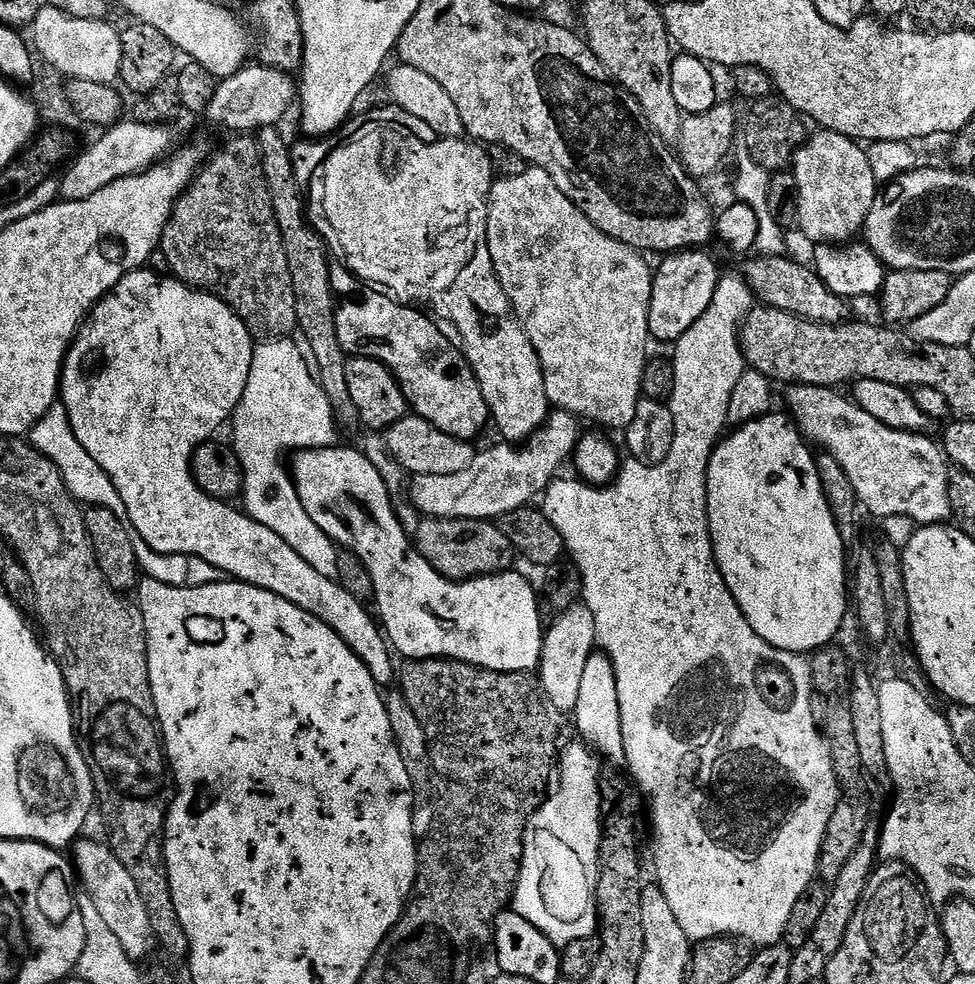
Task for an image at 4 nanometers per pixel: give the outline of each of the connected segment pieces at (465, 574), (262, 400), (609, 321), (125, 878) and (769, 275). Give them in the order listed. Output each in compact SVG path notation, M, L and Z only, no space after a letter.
M433 516L421 519L418 532L414 537L416 549L442 574L447 580L473 580L476 576L497 576L500 572L507 572L518 559L518 553L513 548L510 538L502 534L499 523L487 520L439 520Z
M299 332L293 338L257 343L252 349L250 378L242 402L238 402L230 421L230 447L236 451L244 471L242 508L246 515L274 530L274 534L278 534L286 546L298 550L318 574L336 580L340 557L337 545L318 530L314 518L306 514L286 467L286 456L284 460L284 452L295 454L305 448L330 448L337 443L336 419L332 416L332 407L322 390L319 376L320 367L314 349Z
M531 166L522 174L505 176L493 183L488 195L488 249L490 250L490 262L494 262L496 277L506 294L511 311L515 319L519 320L524 327L524 332L530 338L540 359L540 364L544 368L544 385L549 405L553 409L568 412L581 421L593 420L594 423L601 424L601 426L596 425L601 429L626 430L630 422L634 420L634 410L638 410L638 402L642 399L643 374L650 359L648 327L650 326L653 265L648 265L644 261L647 259L637 249L602 234L602 230L598 230L598 226L594 226L594 222L590 222L590 218L586 218L586 214L582 214L582 210L578 210L578 206L574 206L574 202L570 202L570 198L566 198L566 194L562 194L562 190L554 186L546 170Z
M83 840L75 845L76 864L74 860L75 875L76 872L80 875L80 884L84 887L81 889L92 899L99 916L106 921L106 926L110 926L110 931L116 935L118 942L122 942L122 950L128 957L137 962L143 961L143 956L151 954L152 944L154 948L154 933L150 914L146 914L146 906L142 906L138 886L134 886L134 878L130 878L126 866L118 862L107 843Z
M761 255L760 260L752 260L742 269L742 275L750 286L753 297L761 305L777 308L786 314L794 314L798 318L808 320L811 324L840 325L849 319L848 304L845 297L834 294L822 282L815 267L799 264L796 260L788 260L787 255L766 256Z

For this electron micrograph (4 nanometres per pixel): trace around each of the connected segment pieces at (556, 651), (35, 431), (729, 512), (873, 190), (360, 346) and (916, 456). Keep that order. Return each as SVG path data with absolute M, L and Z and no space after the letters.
M583 602L570 606L570 610L555 617L547 625L544 633L544 649L540 655L538 679L544 687L546 698L550 698L550 702L554 702L554 706L558 706L560 712L575 713L582 674L585 673L586 662L590 662L596 647L594 614L590 614L587 604Z
M58 402L54 406L50 406L50 410L46 410L44 417L32 427L30 443L42 455L50 458L50 462L54 462L54 466L58 466L68 487L68 493L76 501L84 506L110 510L110 514L116 515L122 523L130 525L130 514L126 514L126 502L122 502L122 498L118 494L114 482L106 474L106 470L102 470L102 466L98 466L98 462L94 462L94 458L90 458L90 454L86 454L82 442L78 442L78 438L74 434L74 426L70 426L70 414L66 414L64 403Z
M769 414L757 420L750 420L747 424L741 424L733 431L736 432L733 436L725 435L717 444L708 467L708 529L712 535L712 549L718 570L730 594L738 602L746 622L754 626L754 634L758 634L758 638L770 642L770 646L783 652L811 654L820 651L821 648L829 647L835 641L832 639L839 634L840 627L844 624L844 615L847 612L849 615L850 564L849 561L848 564L844 561L844 555L846 555L844 539L834 522L834 514L826 502L826 494L822 490L822 482L818 478L816 469L816 456L807 448L809 445L801 429L795 423L790 422L787 415L784 415L785 417L776 415Z
M837 132L817 133L809 135L796 151L796 216L805 238L813 240L813 245L840 246L861 235L878 195L878 181L870 170L867 151L857 141Z
M337 262L332 264L330 278L332 279L332 295L336 298L338 342L344 353L349 357L369 356L385 364L396 375L396 381L408 399L409 409L415 415L421 416L438 430L458 437L459 440L475 441L475 436L490 424L486 398L482 398L482 386L478 386L478 378L468 364L463 351L455 343L452 345L440 333L441 325L419 307L401 304L387 291L377 290L373 285L358 279L343 264Z
M794 384L787 389L787 411L800 426L808 424L806 436L809 441L817 440L823 451L832 456L846 470L846 478L854 485L856 496L861 502L863 511L873 512L877 518L890 515L908 515L916 526L945 523L952 516L950 494L948 493L948 470L946 457L941 445L930 440L927 435L915 432L904 432L902 429L891 429L877 418L872 418L862 410L852 398L839 396L836 388L819 388L813 384Z

